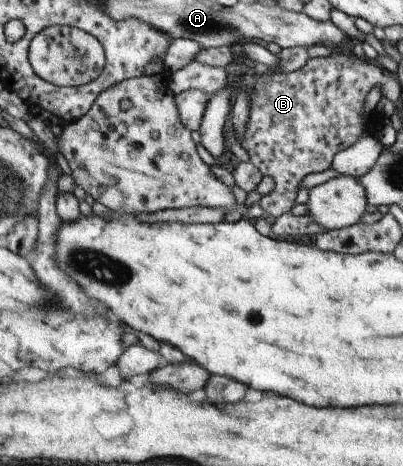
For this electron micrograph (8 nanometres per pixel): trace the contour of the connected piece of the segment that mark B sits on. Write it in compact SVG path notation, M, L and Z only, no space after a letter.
M347 47L341 48L333 48L331 49L331 53L328 56L316 57L316 58L307 58L307 61L292 72L281 73L267 73L264 74L259 73L259 71L254 71L254 73L246 73L241 80L240 88L235 90L235 93L240 93L241 90L249 90L250 91L250 110L248 111L247 123L245 124L245 131L242 139L237 142L243 149L245 149L248 155L248 161L251 162L251 165L254 165L260 172L261 175L267 175L267 177L271 177L273 180L273 190L269 195L261 197L258 202L259 207L261 207L263 214L269 220L280 216L282 213L285 213L287 210L290 210L293 207L293 200L295 197L295 193L297 191L297 185L300 183L301 179L305 177L307 174L314 174L315 172L324 172L325 170L330 169L330 165L332 164L333 156L341 150L347 149L350 145L353 145L359 138L363 138L367 136L369 133L375 133L375 126L380 125L381 115L375 111L376 107L370 111L370 117L367 119L365 116L362 116L362 112L364 111L364 101L367 92L381 81L385 81L386 74L383 70L375 63L374 60L369 61L368 59L359 59L354 56Z

